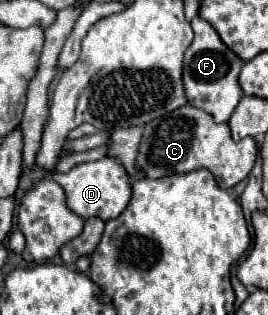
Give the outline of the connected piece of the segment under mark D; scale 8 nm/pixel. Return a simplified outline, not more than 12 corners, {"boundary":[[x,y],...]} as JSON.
{"boundary":[[108,157],[54,179],[84,219],[116,219],[132,197],[124,165]]}

